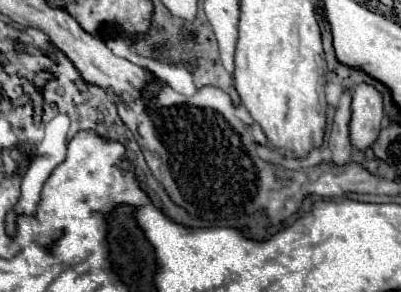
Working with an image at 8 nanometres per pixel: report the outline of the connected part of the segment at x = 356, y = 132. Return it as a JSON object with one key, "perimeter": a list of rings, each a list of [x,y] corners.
{"perimeter":[[[357,84],[353,88],[353,120],[349,130],[353,132],[353,144],[361,150],[373,146],[379,136],[385,118],[383,96],[373,84]]]}

